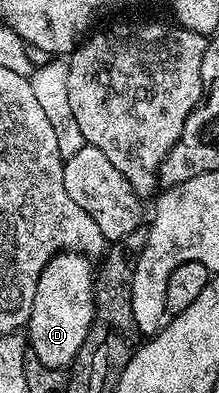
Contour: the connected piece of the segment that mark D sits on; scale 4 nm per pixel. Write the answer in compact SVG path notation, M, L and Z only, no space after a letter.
M60 252L41 270L33 310L25 329L29 351L45 366L66 369L81 350L95 317L95 274L92 261L79 252Z

